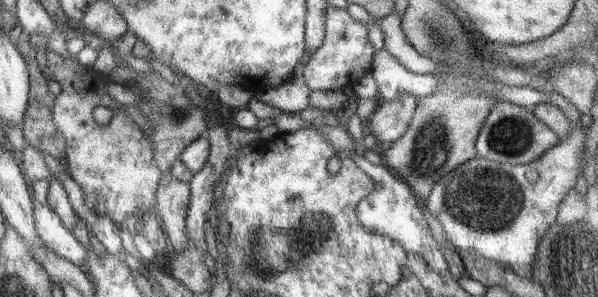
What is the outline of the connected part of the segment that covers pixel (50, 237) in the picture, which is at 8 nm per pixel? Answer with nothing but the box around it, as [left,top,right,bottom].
[33,202,87,267]

